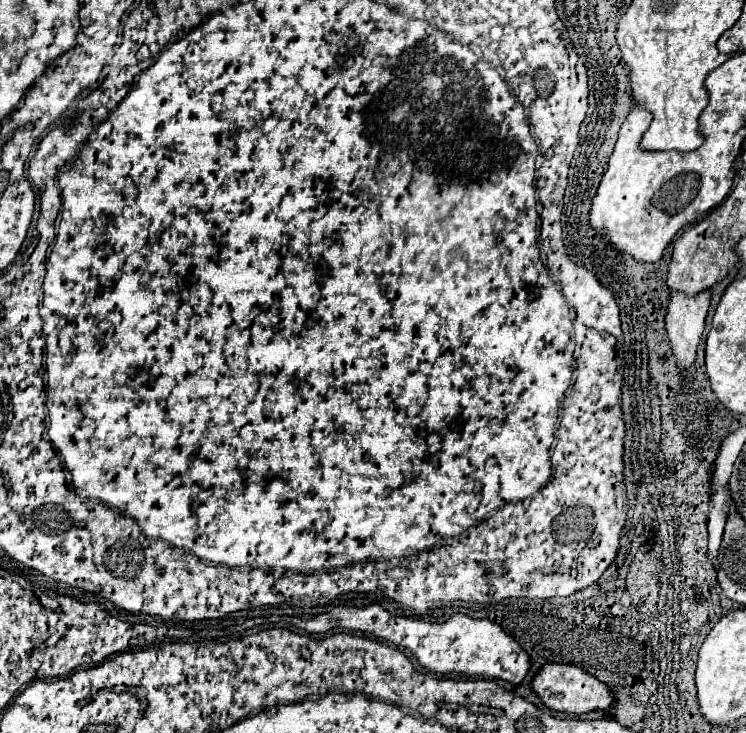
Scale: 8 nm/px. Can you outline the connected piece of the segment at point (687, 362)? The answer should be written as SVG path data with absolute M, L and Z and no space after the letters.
M705 290L695 298L683 294L673 294L669 300L665 330L671 342L673 356L677 360L677 370L687 372L695 362L695 352L699 338L705 328L705 316L709 308L711 292Z

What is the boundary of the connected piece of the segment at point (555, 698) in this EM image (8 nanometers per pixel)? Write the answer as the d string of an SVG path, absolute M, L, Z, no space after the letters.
M553 662L543 664L531 680L531 690L543 700L547 708L569 712L569 714L605 710L607 706L613 704L613 696L609 688L603 682L599 682L595 676L591 676L589 672L573 664L553 664Z

